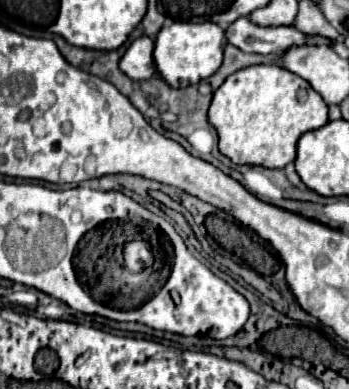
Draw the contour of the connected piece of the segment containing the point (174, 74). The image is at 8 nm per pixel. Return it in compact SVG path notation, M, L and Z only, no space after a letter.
M173 22L163 26L155 38L155 66L171 88L187 88L217 72L223 60L223 30L213 22Z

